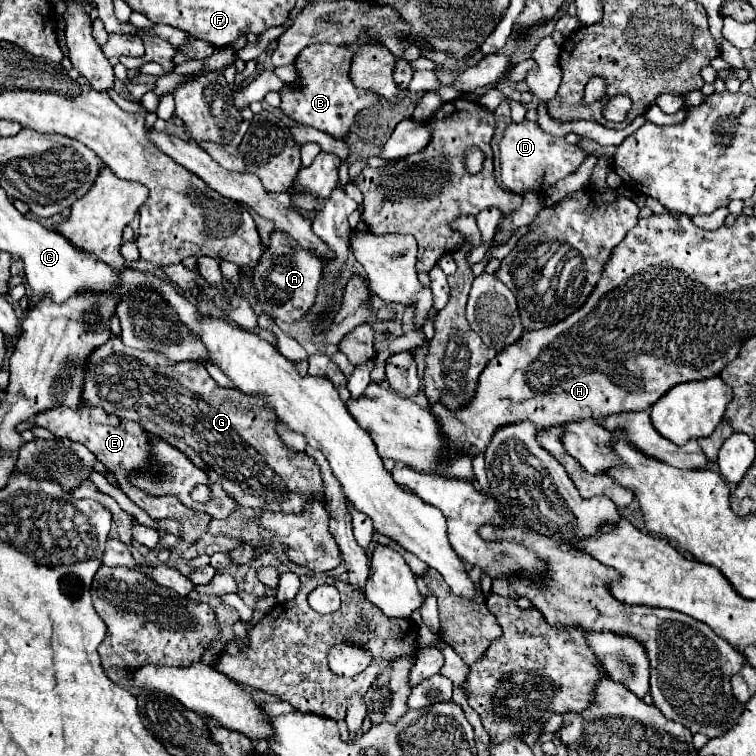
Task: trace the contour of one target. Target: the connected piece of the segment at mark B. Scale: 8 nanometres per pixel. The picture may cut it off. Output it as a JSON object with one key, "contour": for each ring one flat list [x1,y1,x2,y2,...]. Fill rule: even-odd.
{"contour":[[366,31,356,39,356,43,352,45,312,45,306,47,294,61,296,67,296,81,298,85,290,85,286,83,284,89,280,89,280,109,284,111,284,115,288,115,290,119,310,125,314,129,326,131,336,139,346,141,350,135,350,127,354,125,354,117,372,105,380,105,380,95,368,89,360,89,352,83,350,79,350,65,354,55,358,53,360,47,370,45,370,43,378,43,378,39,370,37]]}

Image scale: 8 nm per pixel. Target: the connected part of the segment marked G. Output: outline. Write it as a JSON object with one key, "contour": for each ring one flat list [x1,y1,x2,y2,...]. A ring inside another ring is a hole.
{"contour":[[112,335,88,357,88,365,84,369,82,401,104,407,116,417,136,421,148,433,168,441,168,445,182,451,198,469,202,469,212,483,222,485,224,491,234,497,236,505,260,511,268,509,282,513,304,513,308,503,324,503,324,481,320,467,306,453,292,453,292,449,280,441,272,407,264,405,262,399,220,387,200,363,174,363,162,353,154,353,154,349,130,349,122,343,120,335]]}

